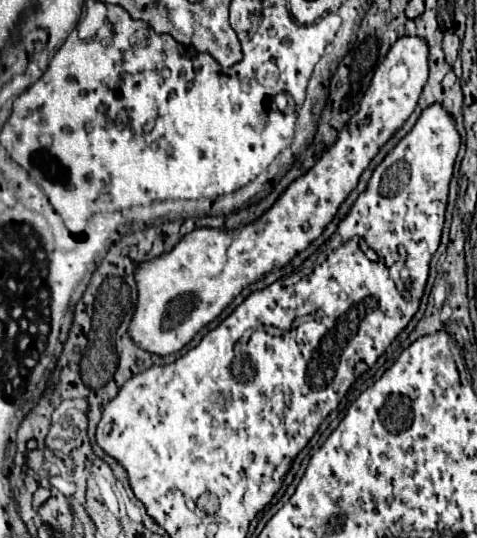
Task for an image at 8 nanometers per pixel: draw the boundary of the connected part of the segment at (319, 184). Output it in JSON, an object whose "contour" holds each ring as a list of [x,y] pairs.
{"contour":[[[418,35],[398,37],[396,43],[390,45],[384,61],[376,67],[352,121],[338,133],[338,139],[316,165],[306,175],[292,181],[266,213],[232,231],[198,227],[186,233],[172,251],[142,261],[136,267],[138,301],[128,325],[128,337],[148,353],[162,357],[172,355],[190,343],[204,325],[214,321],[246,285],[258,281],[274,267],[286,265],[296,253],[304,251],[332,221],[378,149],[416,109],[426,79],[426,39]]]}

